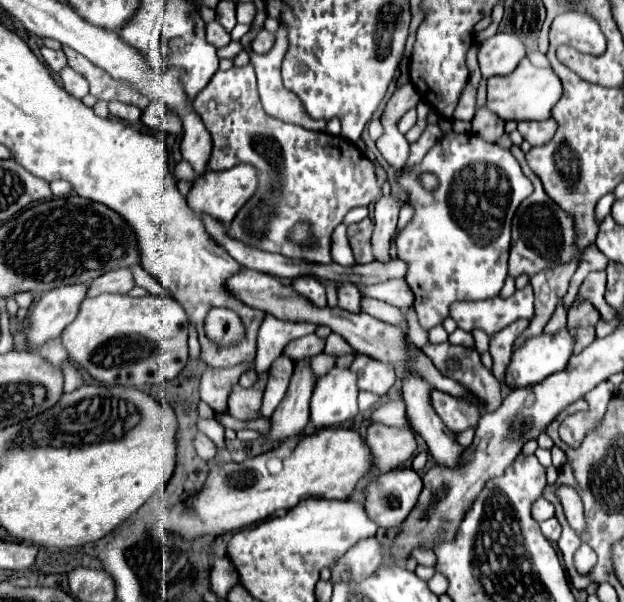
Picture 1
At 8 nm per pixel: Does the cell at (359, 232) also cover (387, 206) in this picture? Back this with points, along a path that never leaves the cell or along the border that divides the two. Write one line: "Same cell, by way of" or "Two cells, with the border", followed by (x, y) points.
Two cells, with the border (373, 220), (373, 231), (370, 243), (375, 260)

